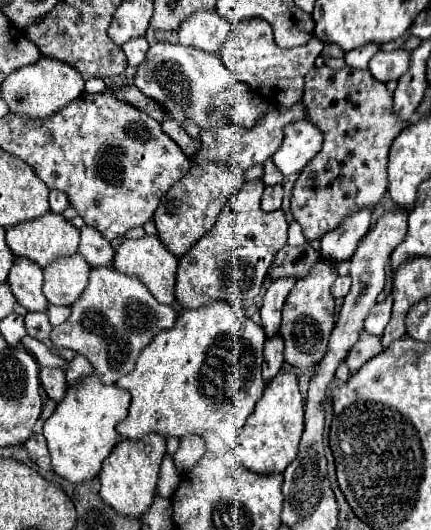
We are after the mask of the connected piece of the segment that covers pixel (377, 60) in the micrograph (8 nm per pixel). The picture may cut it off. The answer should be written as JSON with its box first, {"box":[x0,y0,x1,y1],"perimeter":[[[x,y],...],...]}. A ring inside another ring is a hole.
{"box":[368,49,410,83],"perimeter":[[[396,49],[392,53],[378,51],[370,59],[368,71],[378,81],[386,83],[386,81],[392,81],[392,79],[400,79],[408,71],[408,61],[410,61],[410,53],[404,51],[404,49]]]}

